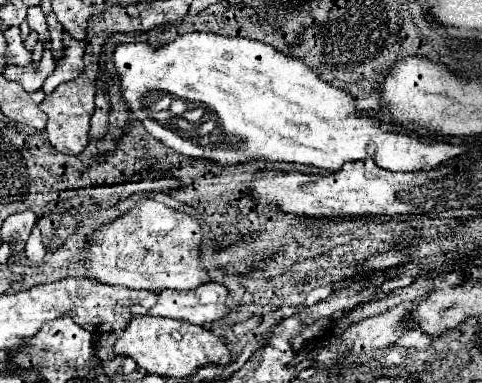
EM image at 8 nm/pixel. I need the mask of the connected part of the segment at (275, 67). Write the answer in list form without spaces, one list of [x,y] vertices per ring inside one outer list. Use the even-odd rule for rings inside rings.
[[[185,33],[179,35],[175,41],[169,41],[165,45],[151,45],[149,41],[139,41],[139,43],[119,43],[113,51],[113,63],[115,63],[115,71],[117,77],[121,81],[121,97],[127,101],[127,105],[131,107],[131,113],[143,123],[143,127],[155,135],[161,143],[165,143],[167,147],[187,155],[187,157],[201,157],[201,159],[211,159],[217,161],[219,165],[237,165],[249,159],[257,159],[257,157],[265,157],[265,159],[273,159],[273,161],[287,161],[287,163],[303,163],[303,165],[313,165],[325,171],[339,171],[343,163],[347,161],[359,161],[359,159],[367,159],[370,157],[375,159],[375,163],[387,171],[419,171],[419,169],[433,169],[439,163],[453,159],[457,155],[461,155],[465,151],[465,147],[461,145],[449,145],[449,143],[425,143],[421,139],[409,137],[409,135],[399,135],[393,139],[391,147],[387,145],[385,151],[385,131],[379,127],[379,121],[375,118],[367,116],[359,116],[359,109],[355,107],[355,99],[343,91],[337,91],[335,87],[327,85],[325,81],[321,81],[317,77],[315,71],[311,71],[305,63],[301,63],[295,57],[287,57],[279,51],[275,51],[271,45],[265,45],[261,41],[251,41],[245,37],[221,37],[221,35],[213,35],[213,33]]]

